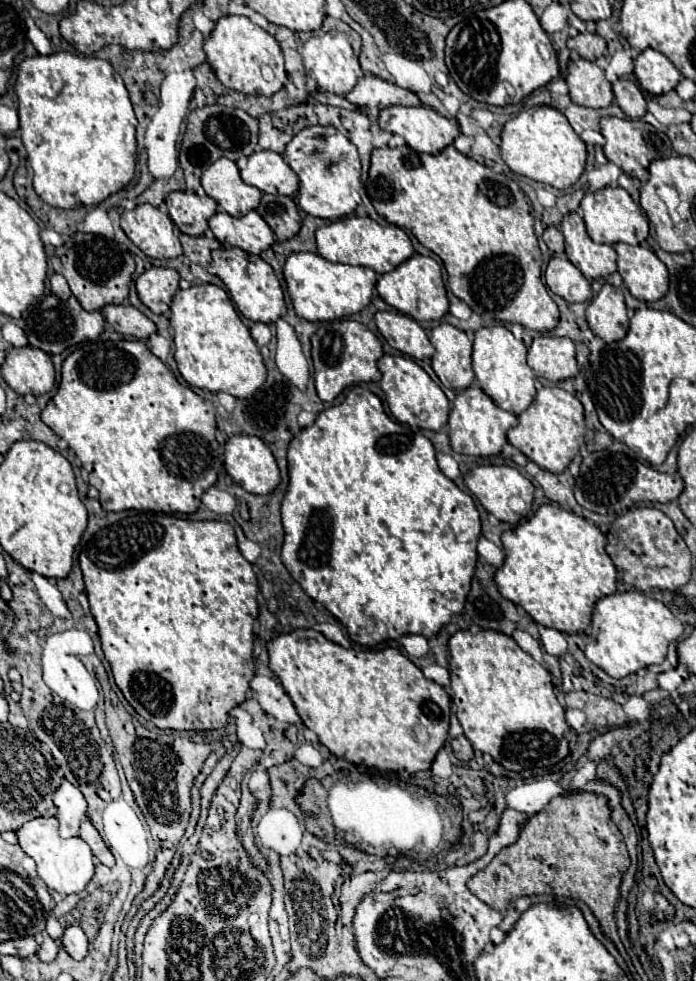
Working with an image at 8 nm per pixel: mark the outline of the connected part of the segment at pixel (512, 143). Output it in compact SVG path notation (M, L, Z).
M545 105L521 111L517 117L505 123L501 133L501 153L511 171L555 189L571 187L581 177L587 159L585 143L573 131L565 115Z

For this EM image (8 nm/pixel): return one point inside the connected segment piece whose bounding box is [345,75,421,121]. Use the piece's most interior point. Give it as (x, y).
(371, 94)

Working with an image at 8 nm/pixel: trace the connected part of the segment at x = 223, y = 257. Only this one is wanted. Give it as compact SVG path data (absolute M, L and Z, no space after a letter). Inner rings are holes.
M231 247L231 249L217 249L211 253L211 257L213 257L211 265L215 267L215 275L225 283L243 317L251 321L275 323L285 313L281 283L275 277L271 265L267 265L259 255L249 255L239 247Z

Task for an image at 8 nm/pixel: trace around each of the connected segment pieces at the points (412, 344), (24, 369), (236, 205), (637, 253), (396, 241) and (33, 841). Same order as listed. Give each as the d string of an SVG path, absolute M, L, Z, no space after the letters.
M377 311L375 323L393 349L413 359L429 359L435 353L425 329L415 319L397 311Z
M33 347L9 349L5 363L1 365L1 375L19 395L37 397L49 393L55 385L51 355Z
M217 159L209 169L203 171L203 177L201 177L201 185L205 189L205 193L215 199L231 217L241 217L241 215L247 215L251 209L257 209L259 201L261 201L261 191L253 185L247 185L243 183L241 175L239 175L239 169L237 165L231 161L231 159Z
M617 243L617 271L631 295L639 301L659 301L669 289L667 267L651 249Z
M345 217L331 225L323 225L317 229L317 253L333 263L345 263L345 265L361 265L369 267L375 273L383 275L393 271L397 265L407 261L415 249L411 245L409 235L397 227L397 225L379 225L377 221L369 217Z
M55 817L49 819L33 819L17 831L17 839L21 849L35 859L37 863L37 873L39 877L47 883L49 889L61 893L61 895L71 895L71 893L81 893L87 883L91 881L95 873L95 863L93 863L93 853L89 845L81 837L73 839L61 839L59 835L59 823Z

